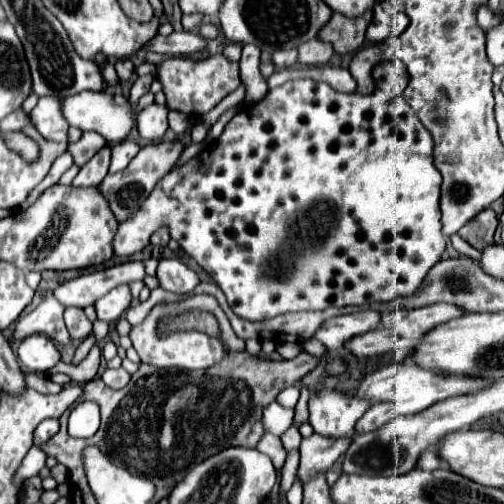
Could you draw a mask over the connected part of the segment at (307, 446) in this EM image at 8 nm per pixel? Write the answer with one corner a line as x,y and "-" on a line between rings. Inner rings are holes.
316,436
302,440
300,446
300,482
306,482
316,472
326,472
348,450
352,440
328,440
328,436

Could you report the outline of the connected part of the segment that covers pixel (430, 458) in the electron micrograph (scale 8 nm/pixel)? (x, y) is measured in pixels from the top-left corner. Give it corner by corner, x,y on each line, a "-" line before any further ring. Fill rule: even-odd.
426,448
420,454
420,460
416,462
418,470
436,470
436,468
442,468
442,466
444,466
444,462
436,456
436,452
432,448

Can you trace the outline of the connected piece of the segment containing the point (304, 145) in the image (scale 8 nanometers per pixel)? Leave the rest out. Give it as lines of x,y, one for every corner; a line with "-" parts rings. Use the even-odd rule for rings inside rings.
290,80
278,88
272,88
260,102
242,106
242,110
228,122
218,140
206,146
200,154
190,158
182,166
174,166
164,178
156,182
156,188
150,192
148,200
140,206
136,216
124,220
118,226
118,232
112,240
114,256
132,256
148,246
150,236
158,228
168,228
170,238
180,244
180,248
194,258
220,286
226,294
230,308
236,316
244,320
266,320
280,316
284,312
302,312
302,310
326,310
328,306
362,306
366,302
390,302
396,296
414,294
428,270
442,258
446,248
446,238
442,234
440,222
440,172
434,166
432,158
432,136
420,124
412,108
404,102
402,96
390,98
384,90
374,94
342,94
330,88
326,82
314,80
-
350,192
350,230
344,228
344,194

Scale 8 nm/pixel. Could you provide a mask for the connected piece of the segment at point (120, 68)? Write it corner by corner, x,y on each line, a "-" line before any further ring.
118,60
116,62
116,72
118,72
118,78
120,80
130,80
130,76
134,74
134,64
132,60

